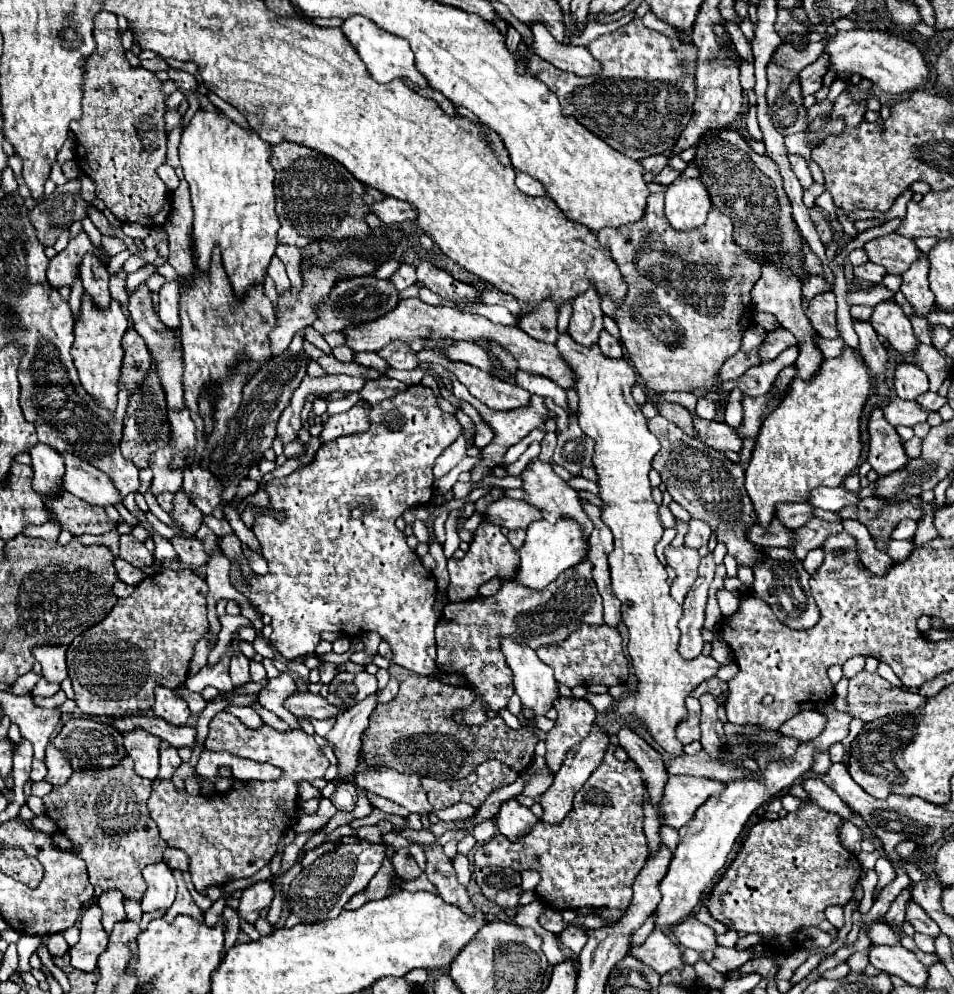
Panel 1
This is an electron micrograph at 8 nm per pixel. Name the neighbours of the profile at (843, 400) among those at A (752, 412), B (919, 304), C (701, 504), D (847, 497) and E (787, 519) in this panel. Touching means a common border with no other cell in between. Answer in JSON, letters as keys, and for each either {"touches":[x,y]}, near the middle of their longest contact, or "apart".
{"A":{"touches":[771,412]},"B":"apart","C":{"touches":[748,494]},"D":{"touches":[822,485]},"E":{"touches":[789,502]}}

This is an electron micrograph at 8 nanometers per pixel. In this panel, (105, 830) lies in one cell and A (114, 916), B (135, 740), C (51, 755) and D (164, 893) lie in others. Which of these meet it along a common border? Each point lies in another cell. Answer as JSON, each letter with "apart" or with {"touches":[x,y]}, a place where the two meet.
{"A":{"touches":[117,889]},"B":{"touches":[136,772]},"C":{"touches":[65,782]},"D":{"touches":[144,879]}}

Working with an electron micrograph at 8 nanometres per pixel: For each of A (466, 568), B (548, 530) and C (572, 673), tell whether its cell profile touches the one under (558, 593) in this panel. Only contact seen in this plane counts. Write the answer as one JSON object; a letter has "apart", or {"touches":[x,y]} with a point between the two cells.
{"A":{"touches":[462,600]},"B":{"touches":[551,582]},"C":{"touches":[569,634]}}

